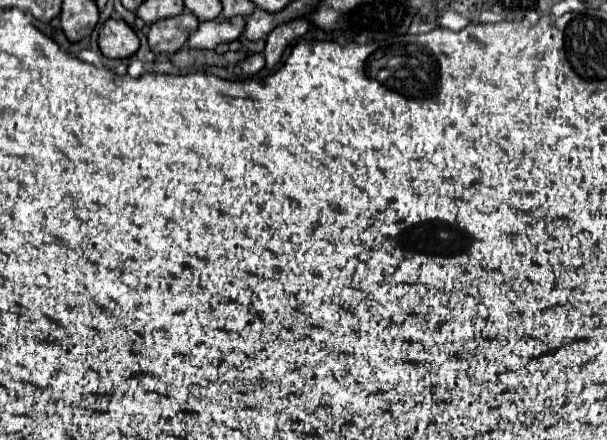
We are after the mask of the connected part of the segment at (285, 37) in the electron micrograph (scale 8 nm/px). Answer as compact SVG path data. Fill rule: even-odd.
M296 18L288 24L276 26L268 38L266 38L266 48L264 48L264 56L266 56L266 68L274 68L280 60L284 50L294 44L298 38L302 38L308 30L310 22L306 18Z

